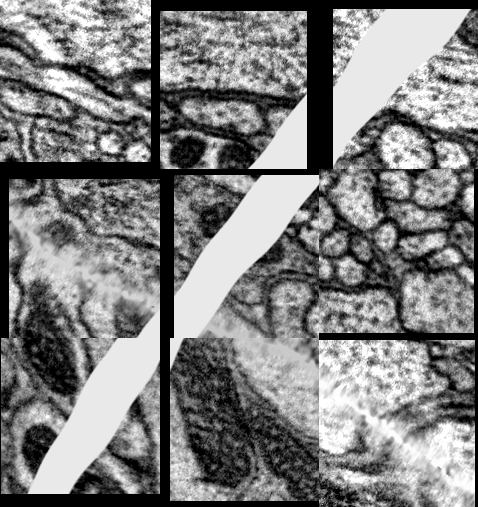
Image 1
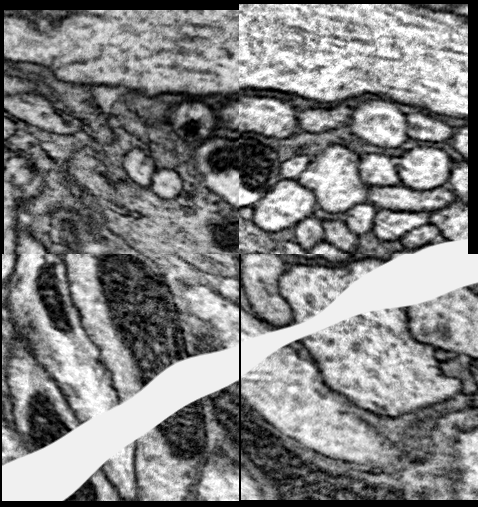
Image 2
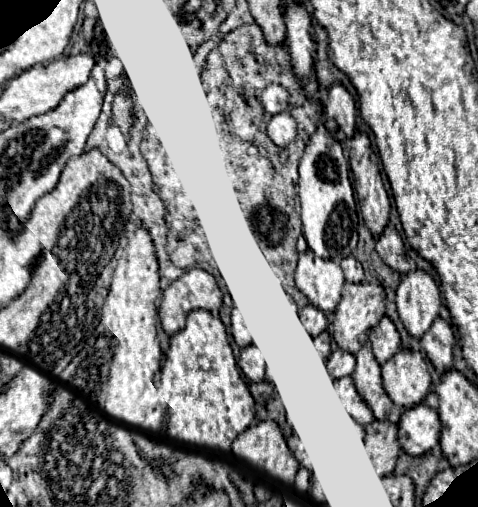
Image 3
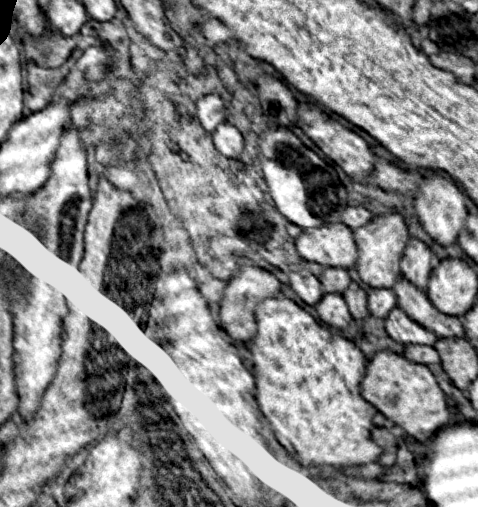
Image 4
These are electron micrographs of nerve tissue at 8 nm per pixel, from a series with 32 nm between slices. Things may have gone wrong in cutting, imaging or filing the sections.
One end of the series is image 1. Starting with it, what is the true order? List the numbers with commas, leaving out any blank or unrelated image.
1, 3, 4, 2

